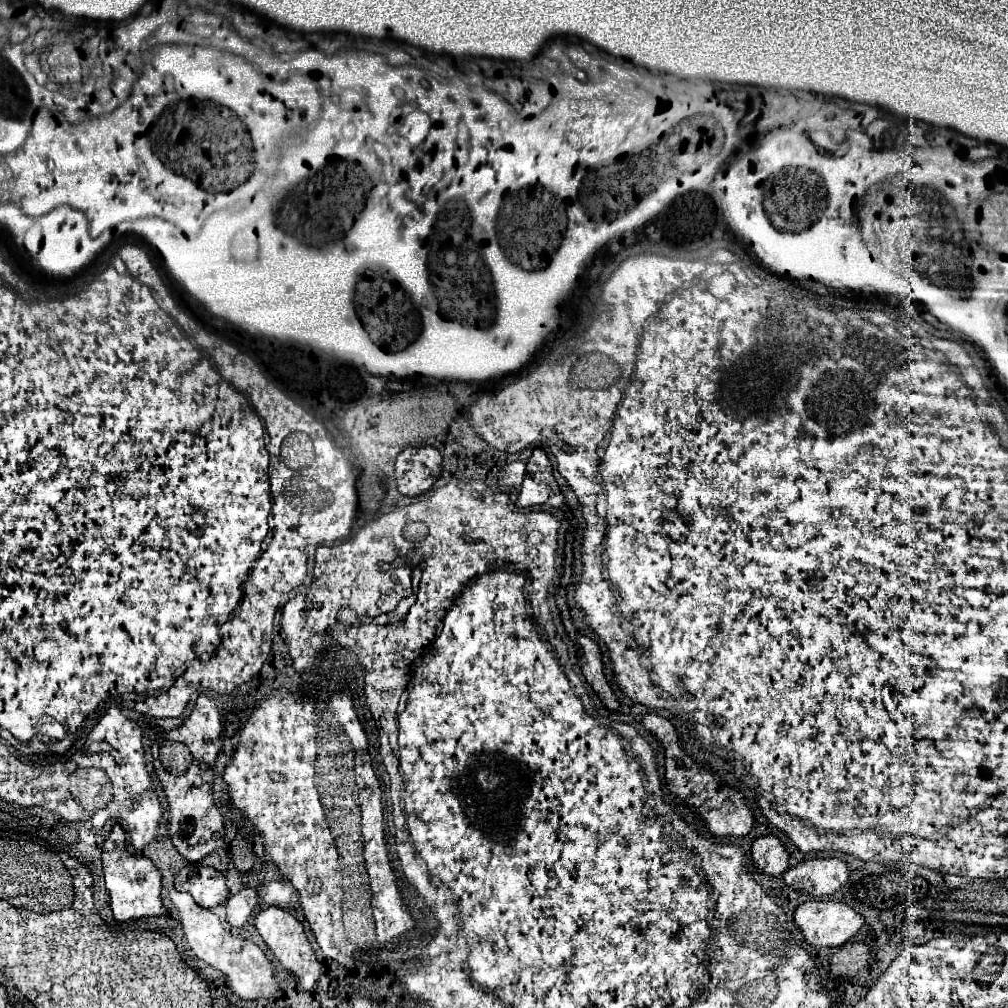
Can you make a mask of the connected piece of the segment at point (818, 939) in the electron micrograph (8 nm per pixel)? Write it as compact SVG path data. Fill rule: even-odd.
M805 901L793 915L805 941L813 947L839 947L863 925L863 917L845 903Z

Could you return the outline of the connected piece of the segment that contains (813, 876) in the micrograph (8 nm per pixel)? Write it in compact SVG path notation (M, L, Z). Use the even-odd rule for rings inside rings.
M809 859L783 873L785 885L811 897L827 897L849 879L849 867L841 859Z

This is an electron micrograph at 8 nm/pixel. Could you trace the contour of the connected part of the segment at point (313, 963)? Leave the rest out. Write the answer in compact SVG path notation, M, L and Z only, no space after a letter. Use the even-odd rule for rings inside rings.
M267 907L267 909L259 911L259 913L255 915L253 925L255 925L257 933L263 937L265 945L267 945L267 947L271 949L271 953L275 955L275 959L281 963L281 967L283 967L285 971L289 971L289 973L297 979L297 983L299 983L301 987L311 989L311 987L317 983L317 979L321 977L323 965L317 961L313 949L311 949L311 945L309 945L309 941L307 941L307 935L305 935L305 931L303 931L303 925L301 925L291 913L279 909L279 907Z

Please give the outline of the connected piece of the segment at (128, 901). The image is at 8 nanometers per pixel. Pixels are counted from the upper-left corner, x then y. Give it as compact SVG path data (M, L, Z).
M121 825L111 829L101 849L101 863L105 875L105 887L109 893L109 907L117 921L131 921L151 915L163 915L165 907L161 903L161 873L147 857L133 857L125 847L125 833Z

